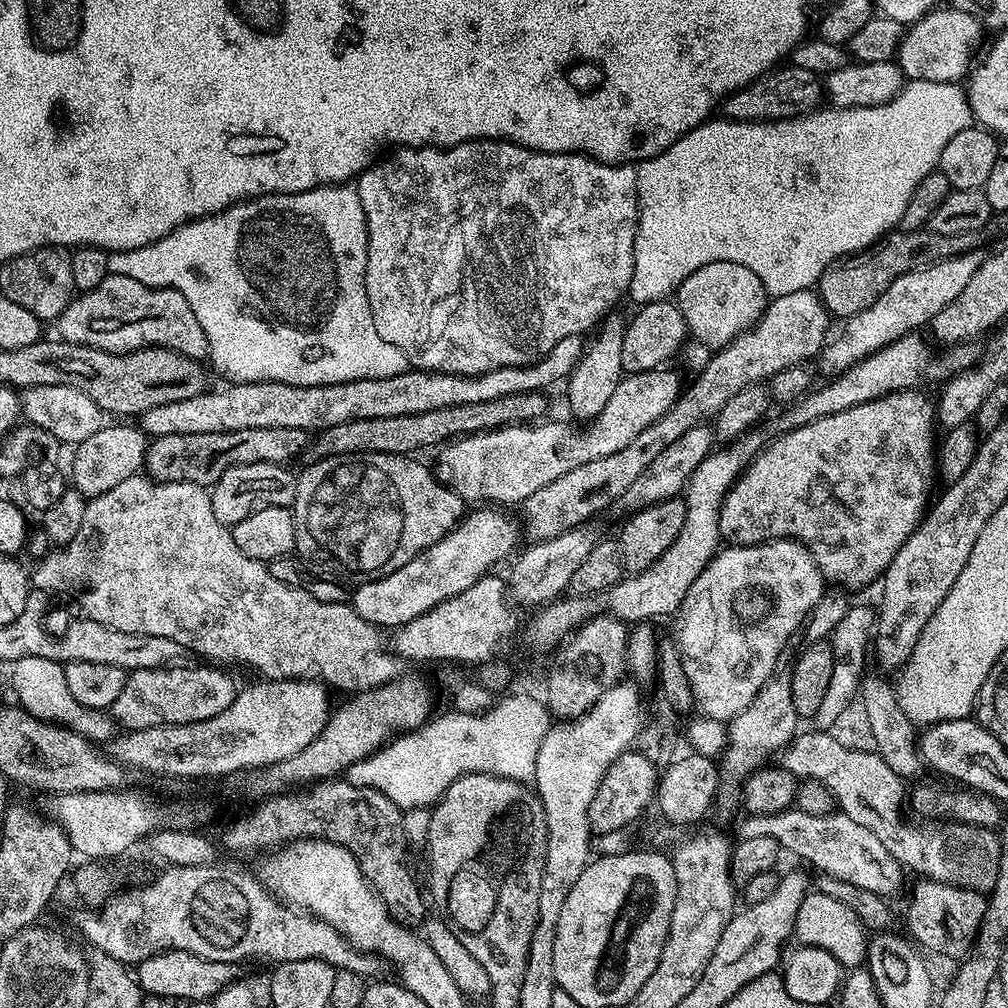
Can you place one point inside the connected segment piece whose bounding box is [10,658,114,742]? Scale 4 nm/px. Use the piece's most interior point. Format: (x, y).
(39, 684)

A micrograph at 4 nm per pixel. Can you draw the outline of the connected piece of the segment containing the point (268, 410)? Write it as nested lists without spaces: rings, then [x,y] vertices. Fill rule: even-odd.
[[[573,334],[562,338],[562,342],[554,346],[554,350],[550,350],[533,364],[502,366],[498,370],[490,370],[477,376],[409,370],[402,374],[394,374],[394,378],[362,378],[354,382],[322,386],[290,386],[286,382],[232,382],[227,385],[229,388],[220,388],[217,392],[205,390],[202,394],[194,394],[194,398],[182,398],[182,402],[154,406],[154,410],[146,410],[139,416],[138,427],[150,438],[166,434],[218,434],[234,430],[258,430],[270,426],[300,428],[309,434],[319,434],[325,428],[338,426],[338,422],[354,422],[358,418],[394,418],[402,414],[426,414],[426,410],[442,410],[442,406],[470,406],[470,402],[491,402],[493,398],[506,398],[506,394],[544,392],[555,380],[567,381],[574,366],[584,357],[585,343],[583,335]]]

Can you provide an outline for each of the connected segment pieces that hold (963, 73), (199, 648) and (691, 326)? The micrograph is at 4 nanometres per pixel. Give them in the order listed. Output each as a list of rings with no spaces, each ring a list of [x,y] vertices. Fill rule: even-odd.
[[[936,6],[915,24],[907,25],[894,60],[908,80],[955,84],[969,75],[981,51],[980,39],[984,31],[985,25],[974,14],[951,6]]]
[[[137,474],[130,478],[126,478],[124,482],[121,482],[112,490],[106,491],[101,496],[93,496],[88,500],[86,506],[86,515],[82,518],[82,527],[79,528],[78,534],[74,534],[74,538],[69,544],[57,547],[56,552],[52,552],[36,569],[31,569],[30,572],[30,584],[33,589],[43,590],[49,594],[55,594],[55,592],[73,592],[74,595],[80,599],[80,604],[84,607],[83,615],[89,620],[94,622],[102,622],[102,626],[110,626],[114,630],[122,630],[123,632],[129,632],[130,634],[154,634],[154,638],[170,638],[170,642],[178,642],[178,646],[182,650],[188,648],[192,652],[197,652],[197,657],[203,658],[208,662],[219,662],[224,666],[232,666],[228,664],[245,664],[248,668],[253,668],[254,671],[260,672],[259,674],[266,680],[319,680],[321,684],[327,686],[329,689],[335,690],[335,688],[341,688],[342,691],[348,692],[347,694],[355,694],[357,692],[369,692],[375,688],[381,688],[384,684],[389,684],[391,680],[397,679],[405,671],[406,664],[403,659],[396,655],[392,651],[391,647],[386,643],[386,636],[383,631],[377,625],[366,622],[366,618],[362,618],[352,608],[351,603],[339,604],[338,602],[318,602],[318,598],[314,598],[314,594],[310,594],[305,588],[295,588],[294,586],[286,586],[286,582],[278,582],[278,578],[274,578],[274,574],[270,574],[267,563],[263,560],[255,560],[250,558],[246,554],[242,554],[242,550],[238,550],[238,546],[234,543],[232,537],[232,530],[229,525],[218,522],[218,518],[214,515],[214,506],[212,505],[212,497],[207,487],[199,484],[191,484],[190,482],[168,482],[166,480],[153,480],[144,474]]]
[[[710,262],[710,266],[694,270],[674,293],[676,309],[686,322],[691,339],[701,340],[708,350],[725,348],[735,336],[752,327],[767,308],[769,299],[762,278],[738,262]]]

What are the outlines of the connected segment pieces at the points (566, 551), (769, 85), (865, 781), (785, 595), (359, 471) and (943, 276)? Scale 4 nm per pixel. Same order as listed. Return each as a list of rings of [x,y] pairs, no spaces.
[[[585,522],[549,540],[529,543],[529,548],[524,553],[521,551],[511,561],[511,564],[513,563],[512,573],[507,573],[506,576],[511,599],[517,605],[519,605],[518,603],[536,604],[535,606],[551,604],[552,601],[561,599],[569,591],[570,578],[574,578],[574,570],[578,570],[582,558],[586,558],[586,554],[590,554],[590,550],[594,550],[598,533],[591,528],[592,526],[591,523]]]
[[[791,64],[784,67],[764,73],[746,87],[726,96],[722,104],[723,113],[740,123],[772,123],[817,109],[824,98],[824,84],[819,75]]]
[[[828,730],[801,731],[792,743],[785,746],[784,751],[779,753],[779,767],[790,770],[800,780],[817,780],[830,790],[835,807],[846,813],[858,826],[866,826],[870,834],[878,837],[878,842],[894,854],[894,858],[905,869],[920,872],[921,877],[937,880],[940,884],[950,884],[954,888],[969,888],[975,892],[988,894],[995,886],[998,878],[1000,840],[997,833],[990,828],[982,828],[975,824],[963,822],[940,822],[944,824],[924,824],[921,828],[915,828],[912,824],[904,821],[904,784],[905,781],[874,750],[863,752],[860,748],[847,748],[840,740],[832,737],[833,733]]]
[[[768,540],[754,546],[724,546],[712,561],[694,578],[680,611],[675,613],[674,639],[680,651],[686,678],[690,678],[696,708],[715,720],[732,719],[762,690],[772,673],[781,663],[780,655],[792,640],[792,635],[803,629],[810,610],[826,591],[826,581],[821,576],[814,558],[797,540]]]
[[[350,454],[349,456],[329,456],[327,458],[317,459],[316,464],[312,464],[303,473],[299,473],[296,482],[296,501],[292,504],[292,517],[296,523],[296,546],[295,551],[299,553],[305,561],[313,560],[316,564],[325,564],[333,573],[349,572],[352,576],[360,576],[364,580],[377,580],[386,574],[394,574],[394,570],[398,570],[402,566],[406,566],[406,562],[410,562],[422,550],[426,550],[430,546],[434,546],[442,538],[446,538],[446,534],[450,534],[455,530],[456,525],[464,519],[466,515],[466,501],[463,496],[459,496],[449,485],[443,484],[435,471],[431,467],[428,468],[424,464],[419,464],[419,459],[412,456],[395,456],[394,454]]]
[[[979,251],[967,252],[961,256],[951,256],[949,260],[939,260],[937,264],[925,268],[910,270],[910,274],[902,274],[902,278],[894,278],[874,306],[847,317],[848,333],[841,340],[832,338],[825,343],[818,357],[819,371],[829,372],[828,376],[835,378],[878,349],[920,330],[923,324],[924,327],[931,325],[932,319],[946,310],[946,306],[950,306],[958,294],[962,294],[974,270],[978,270],[981,259]]]

